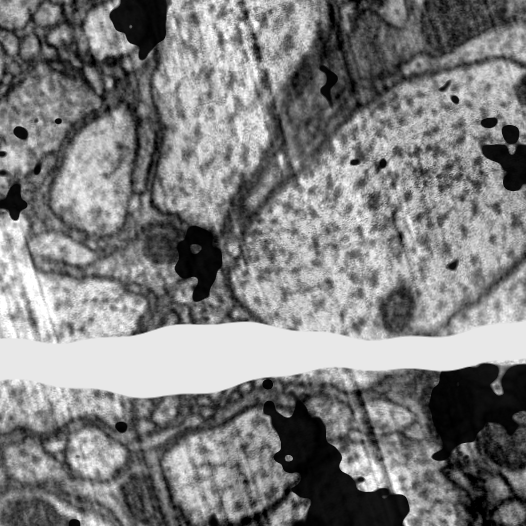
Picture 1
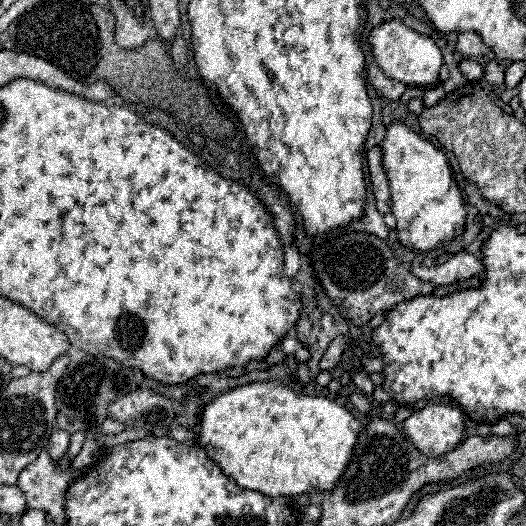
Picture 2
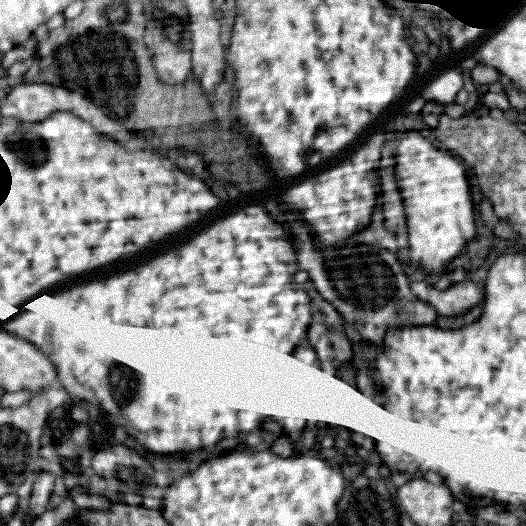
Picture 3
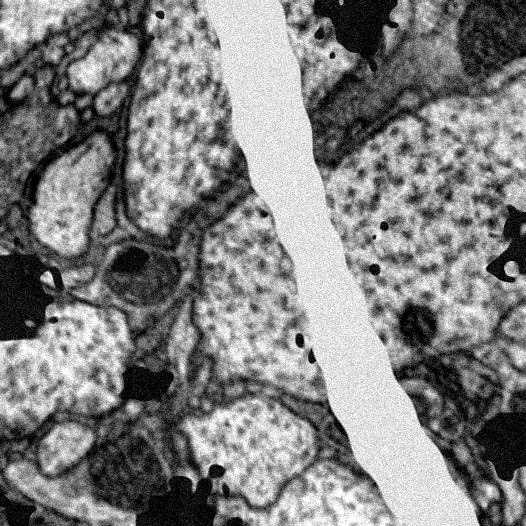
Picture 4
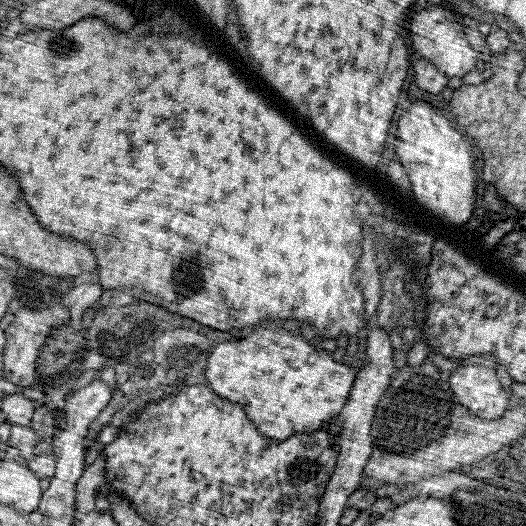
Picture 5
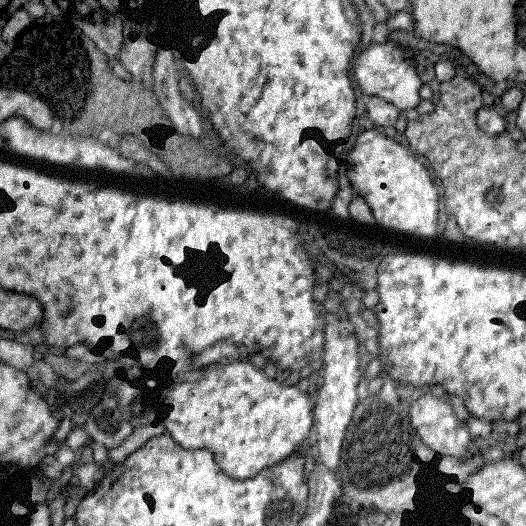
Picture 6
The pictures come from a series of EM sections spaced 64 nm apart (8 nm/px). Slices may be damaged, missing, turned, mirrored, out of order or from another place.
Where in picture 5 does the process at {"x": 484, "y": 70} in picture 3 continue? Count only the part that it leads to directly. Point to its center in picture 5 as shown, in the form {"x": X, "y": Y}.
{"x": 497, "y": 42}

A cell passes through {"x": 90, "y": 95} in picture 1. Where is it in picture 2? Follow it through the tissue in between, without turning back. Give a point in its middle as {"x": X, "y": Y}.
{"x": 493, "y": 150}

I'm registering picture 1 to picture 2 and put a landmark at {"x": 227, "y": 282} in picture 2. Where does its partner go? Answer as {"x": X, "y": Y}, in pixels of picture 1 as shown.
{"x": 297, "y": 268}

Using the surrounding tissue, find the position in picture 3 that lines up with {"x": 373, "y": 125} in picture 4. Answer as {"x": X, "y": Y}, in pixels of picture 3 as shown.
{"x": 218, "y": 191}

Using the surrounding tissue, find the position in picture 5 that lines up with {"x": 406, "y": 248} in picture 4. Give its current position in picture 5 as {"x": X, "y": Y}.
{"x": 209, "y": 183}

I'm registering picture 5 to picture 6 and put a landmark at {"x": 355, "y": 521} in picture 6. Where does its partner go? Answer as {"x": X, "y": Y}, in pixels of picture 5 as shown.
{"x": 385, "y": 484}

